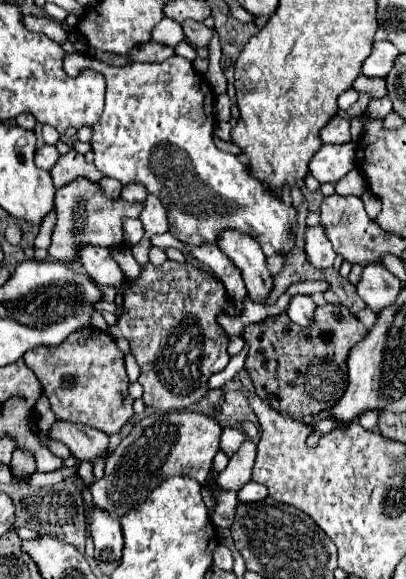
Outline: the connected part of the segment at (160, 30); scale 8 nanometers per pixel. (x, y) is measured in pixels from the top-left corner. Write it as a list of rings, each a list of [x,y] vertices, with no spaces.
[[[165,17],[165,19],[153,29],[153,37],[151,37],[151,39],[157,41],[157,43],[175,47],[175,45],[179,45],[181,41],[185,41],[185,33],[183,33],[183,27],[181,27],[177,21]]]

